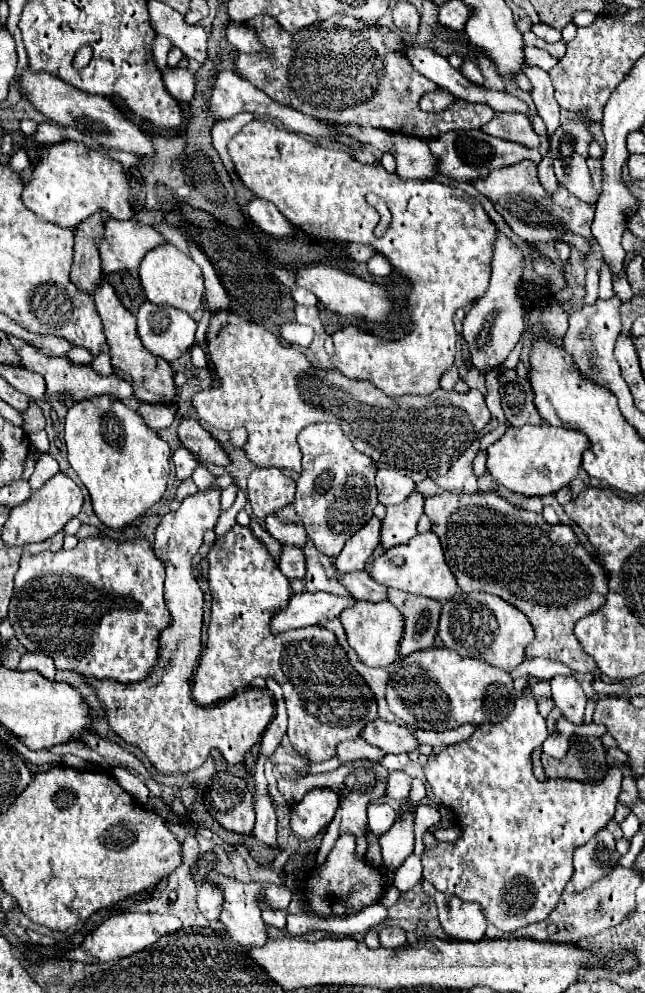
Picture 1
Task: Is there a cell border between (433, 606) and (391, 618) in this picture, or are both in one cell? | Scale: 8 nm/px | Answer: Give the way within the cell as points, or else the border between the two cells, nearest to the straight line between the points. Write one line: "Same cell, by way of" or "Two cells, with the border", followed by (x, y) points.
Two cells, with the border (389, 600), (402, 612), (406, 621), (404, 637), (400, 642), (399, 657)

